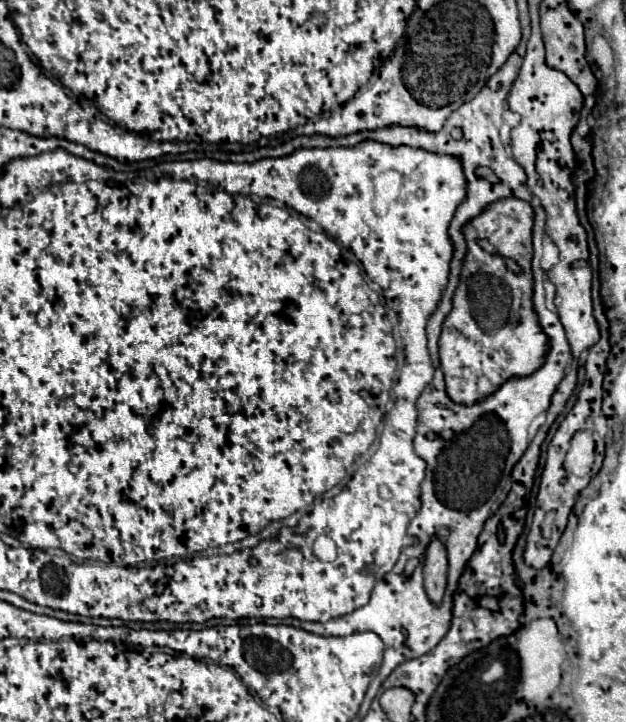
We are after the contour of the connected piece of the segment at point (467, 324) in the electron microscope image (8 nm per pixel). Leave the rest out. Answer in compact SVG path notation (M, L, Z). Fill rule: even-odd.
M516 197L498 199L486 205L478 217L472 217L462 227L462 233L466 237L468 251L452 297L452 311L442 323L438 349L444 379L448 381L446 393L456 403L472 405L488 393L494 393L508 377L532 373L532 369L544 361L548 337L540 333L540 325L536 325L536 313L532 309L532 253L528 251L530 235L526 235L532 233L532 205ZM492 233L518 233L522 243L518 241L510 253L500 249L504 245L494 245L496 253L488 253L480 243L490 241L490 237L494 237Z

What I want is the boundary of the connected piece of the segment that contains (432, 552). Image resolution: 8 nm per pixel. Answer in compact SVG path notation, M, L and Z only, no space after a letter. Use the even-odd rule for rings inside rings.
M432 539L428 543L422 565L424 565L424 589L434 603L440 603L444 595L446 571L448 571L446 549L440 539Z

